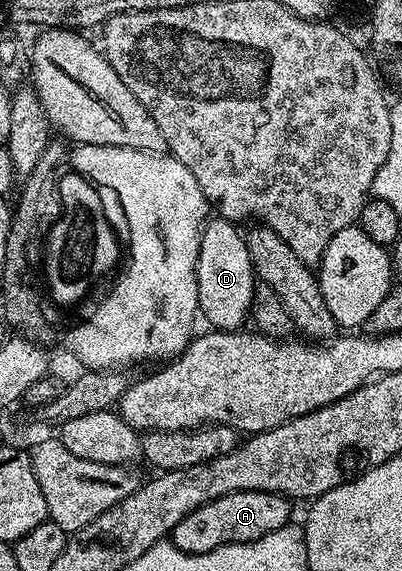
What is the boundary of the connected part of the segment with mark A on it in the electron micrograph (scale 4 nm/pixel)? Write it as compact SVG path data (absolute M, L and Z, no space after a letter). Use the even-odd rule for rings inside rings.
M232 492L196 508L196 512L188 512L180 524L176 524L172 541L176 548L189 554L212 552L228 544L240 544L260 540L260 536L268 536L268 532L276 532L276 528L284 528L291 521L291 499L285 494L260 492Z

